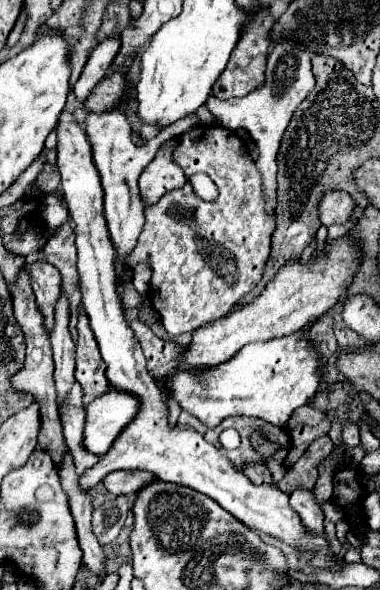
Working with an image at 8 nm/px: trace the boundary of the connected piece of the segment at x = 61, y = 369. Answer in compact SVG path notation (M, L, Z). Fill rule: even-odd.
M61 292L55 304L55 326L49 332L51 352L55 360L55 384L57 384L57 402L65 398L67 390L75 384L75 344L69 334L69 298Z

